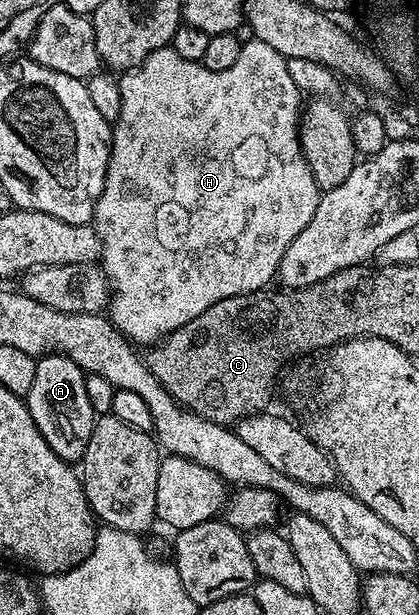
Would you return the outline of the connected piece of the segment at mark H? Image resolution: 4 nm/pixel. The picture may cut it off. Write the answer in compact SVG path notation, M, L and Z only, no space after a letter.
M252 37L246 38L241 45L239 58L231 69L212 71L200 61L187 61L187 57L179 57L172 46L160 47L151 53L139 66L124 72L121 80L121 108L116 123L112 124L113 141L109 144L109 164L107 177L103 185L103 193L95 205L92 227L101 238L101 258L99 266L109 279L112 291L107 308L108 318L113 320L114 327L134 344L149 343L156 345L172 331L187 325L203 309L211 309L215 301L223 301L227 297L235 297L243 293L259 291L270 286L269 282L277 279L279 261L283 261L283 253L287 253L287 245L307 229L307 221L315 217L315 209L323 194L301 151L301 113L303 110L303 94L291 81L287 73L286 60L271 45Z

